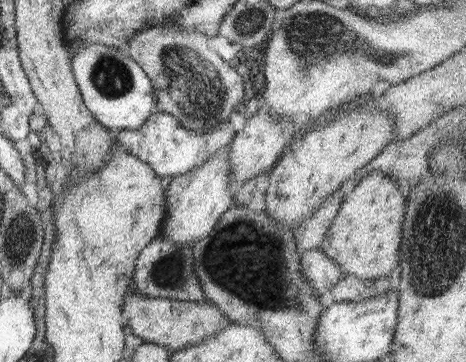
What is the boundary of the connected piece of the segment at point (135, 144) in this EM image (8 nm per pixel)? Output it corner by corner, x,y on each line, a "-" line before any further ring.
154,111
140,129
119,130
115,132
115,138
134,157
148,163
158,176
170,179
202,166
214,156
214,152
228,147
237,133
232,123
234,117
236,115
230,116
226,123
222,122
222,125
212,128
210,132
194,132
184,128
174,116

